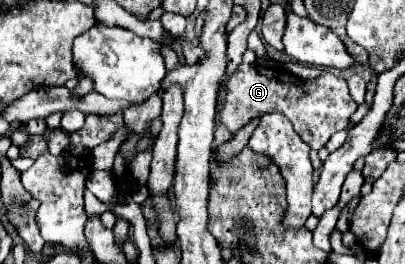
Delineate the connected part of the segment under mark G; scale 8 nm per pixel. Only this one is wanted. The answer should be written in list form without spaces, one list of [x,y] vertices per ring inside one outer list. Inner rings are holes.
[[[241,63],[233,75],[221,77],[219,85],[227,87],[225,101],[217,103],[217,115],[215,121],[219,121],[225,129],[235,133],[245,123],[249,123],[253,117],[259,117],[263,113],[283,113],[295,127],[297,135],[311,147],[321,149],[329,141],[329,137],[335,131],[347,129],[351,115],[357,111],[357,103],[351,99],[347,81],[325,71],[317,79],[303,81],[295,77],[293,73],[281,71],[271,65],[247,65]],[[311,107],[317,109],[321,115],[311,115]]]

